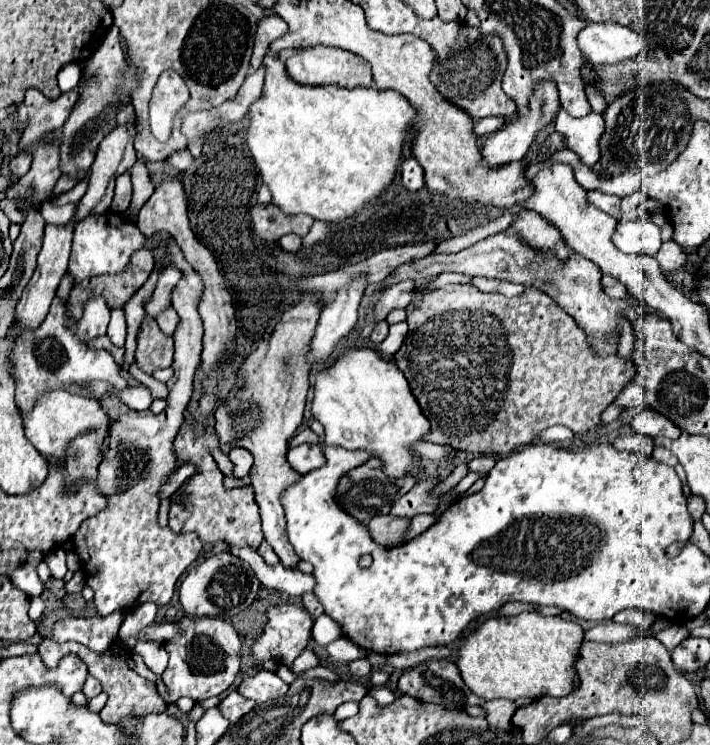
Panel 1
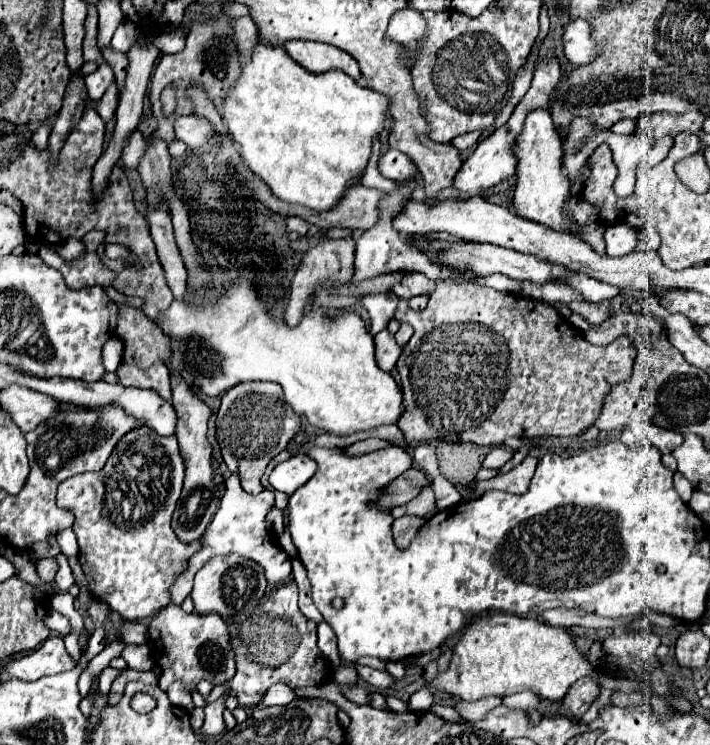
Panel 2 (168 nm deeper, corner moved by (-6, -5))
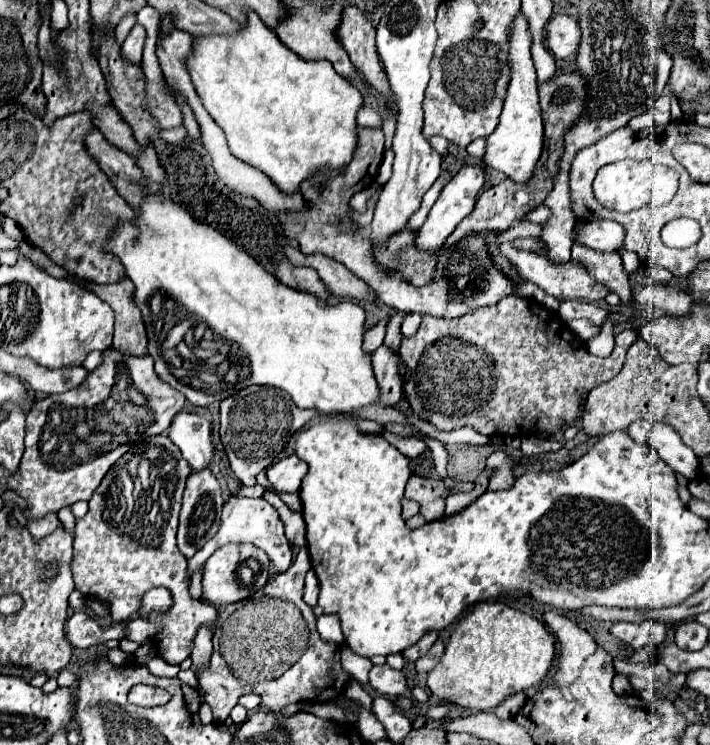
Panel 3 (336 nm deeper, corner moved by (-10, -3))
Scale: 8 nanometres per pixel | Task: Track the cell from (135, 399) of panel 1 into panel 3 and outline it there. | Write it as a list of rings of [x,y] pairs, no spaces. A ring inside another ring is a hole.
[[[179,412],[173,418],[169,428],[169,438],[181,450],[181,456],[189,462],[193,472],[205,470],[213,460],[213,444],[211,444],[211,424],[207,424],[205,416]]]

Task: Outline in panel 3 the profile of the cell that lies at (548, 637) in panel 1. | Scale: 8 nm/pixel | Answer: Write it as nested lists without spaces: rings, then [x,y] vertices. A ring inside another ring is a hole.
[[[489,600],[483,604],[475,604],[453,626],[449,642],[445,646],[445,652],[443,652],[437,668],[431,670],[427,684],[437,698],[443,698],[457,708],[493,710],[499,702],[503,702],[511,694],[527,690],[533,684],[539,684],[553,668],[553,658],[555,658],[555,640],[545,630],[543,622],[539,622],[537,618],[533,618],[521,610],[515,610],[507,604],[503,604],[499,600]]]

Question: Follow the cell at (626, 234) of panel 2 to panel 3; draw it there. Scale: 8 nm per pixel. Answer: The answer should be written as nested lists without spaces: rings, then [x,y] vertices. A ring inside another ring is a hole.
[[[611,220],[585,222],[573,230],[573,240],[601,252],[619,252],[623,244],[623,228]]]

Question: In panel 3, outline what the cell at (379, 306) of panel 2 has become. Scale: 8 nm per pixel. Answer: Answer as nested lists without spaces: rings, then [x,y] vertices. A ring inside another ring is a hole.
[[[285,248],[283,254],[297,266],[315,268],[319,272],[319,278],[327,284],[327,288],[335,296],[349,296],[349,298],[361,298],[361,300],[375,298],[375,292],[363,280],[359,280],[343,264],[339,264],[337,260],[333,260],[325,254],[305,256],[305,254],[301,254],[301,250],[295,250],[295,248]]]

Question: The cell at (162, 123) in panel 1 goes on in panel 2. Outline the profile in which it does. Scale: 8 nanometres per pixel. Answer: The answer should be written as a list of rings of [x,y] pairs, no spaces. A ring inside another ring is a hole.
[[[169,84],[163,94],[161,94],[161,104],[163,104],[163,114],[171,116],[173,110],[177,108],[177,100],[175,100],[175,84]]]

